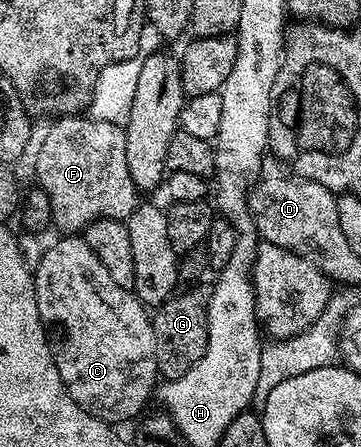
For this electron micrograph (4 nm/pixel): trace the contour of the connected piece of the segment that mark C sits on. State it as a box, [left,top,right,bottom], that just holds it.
[33,234,159,426]

